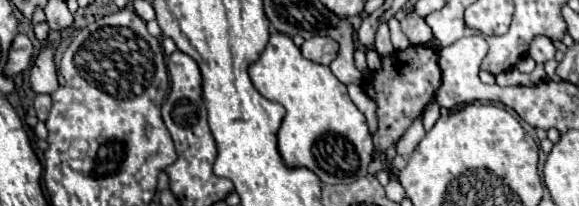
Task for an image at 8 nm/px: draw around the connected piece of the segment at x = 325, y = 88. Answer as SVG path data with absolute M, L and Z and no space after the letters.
M274 31L264 53L250 67L250 79L262 97L286 109L278 131L278 151L288 167L306 167L324 185L354 183L368 175L372 137L366 117L328 67L304 59L288 35Z

